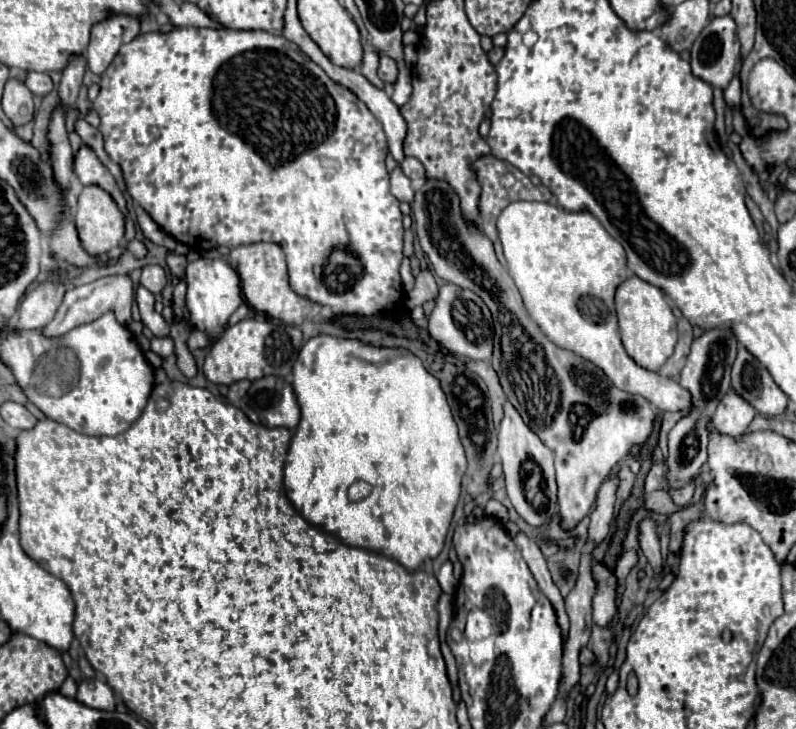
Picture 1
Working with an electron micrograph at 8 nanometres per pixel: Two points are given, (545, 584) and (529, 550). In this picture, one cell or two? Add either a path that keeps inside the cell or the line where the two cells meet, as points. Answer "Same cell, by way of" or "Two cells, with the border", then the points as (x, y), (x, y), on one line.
Same cell, by way of (535, 568)

